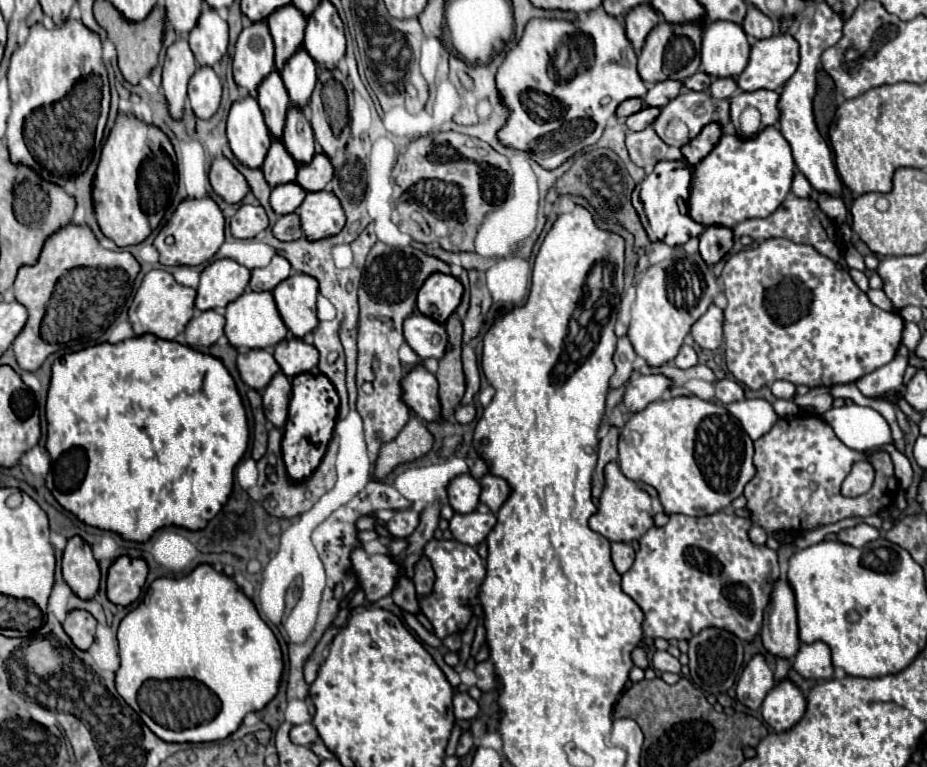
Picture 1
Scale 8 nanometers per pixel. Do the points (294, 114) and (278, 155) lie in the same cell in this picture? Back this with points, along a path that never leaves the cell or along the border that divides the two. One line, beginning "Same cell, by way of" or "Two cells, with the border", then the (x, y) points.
Two cells, with the border (281, 138), (281, 141), (283, 141), (283, 143), (285, 144), (287, 151), (289, 151), (289, 153), (293, 156), (293, 159), (295, 159), (298, 165)

